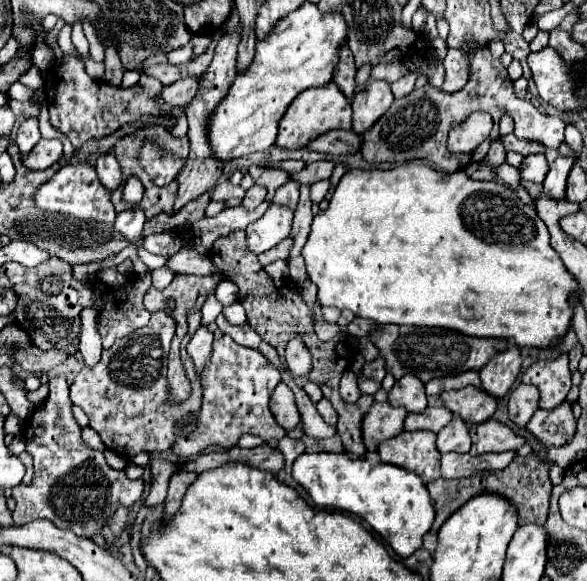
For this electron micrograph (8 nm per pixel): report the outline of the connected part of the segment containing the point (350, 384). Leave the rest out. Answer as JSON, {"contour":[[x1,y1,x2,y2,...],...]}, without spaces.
{"contour":[[348,369,344,375,342,375,342,381,340,381,340,395,346,403,356,403,362,393,358,389,358,383,356,383,356,373,352,369]]}

